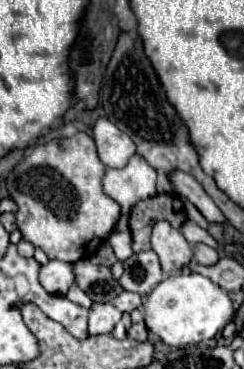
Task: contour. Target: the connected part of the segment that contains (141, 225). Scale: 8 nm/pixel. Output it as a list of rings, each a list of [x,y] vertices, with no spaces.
[[[155,194],[151,198],[139,200],[131,208],[129,230],[133,236],[133,252],[149,250],[149,236],[151,236],[151,222],[155,220],[169,220],[171,226],[179,228],[185,222],[185,208],[177,194]]]

